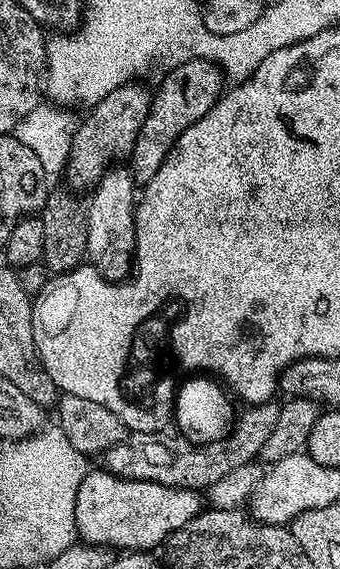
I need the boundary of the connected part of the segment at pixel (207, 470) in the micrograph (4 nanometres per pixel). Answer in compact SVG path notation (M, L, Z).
M276 402L258 403L249 405L240 412L239 418L233 430L225 439L215 441L213 444L205 446L197 446L191 441L174 437L168 439L168 434L158 433L155 431L135 431L126 434L123 441L119 441L119 445L111 445L111 449L103 452L104 470L118 475L121 479L134 479L135 481L151 481L159 485L167 485L168 487L183 487L186 489L208 489L215 481L220 481L227 473L231 473L231 469L239 469L239 465L247 465L254 462L260 456L261 449L267 437L271 437L271 429L275 429L275 421L279 421L280 406Z

